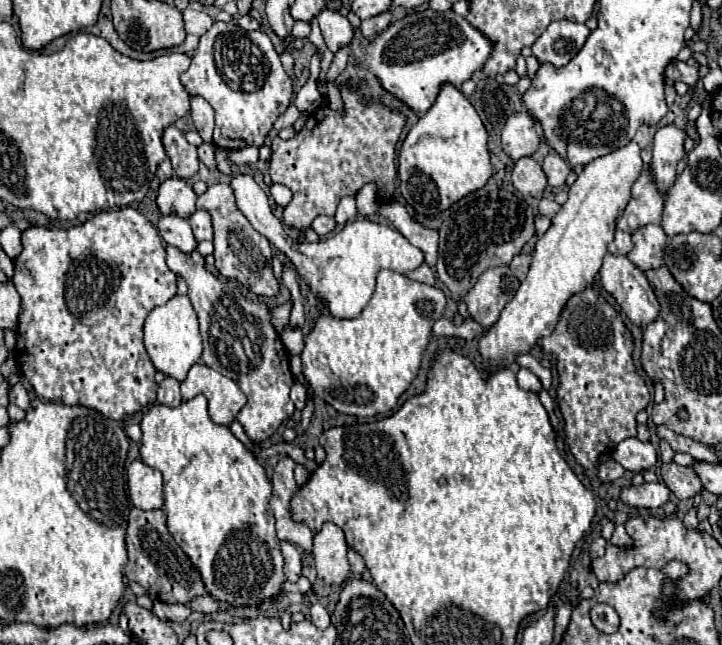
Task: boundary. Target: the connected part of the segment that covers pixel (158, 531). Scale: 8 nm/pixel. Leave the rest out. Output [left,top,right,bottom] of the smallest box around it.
[124,509,206,603]

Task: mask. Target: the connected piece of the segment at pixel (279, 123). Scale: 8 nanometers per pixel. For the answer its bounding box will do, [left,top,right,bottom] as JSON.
[274,104,302,129]

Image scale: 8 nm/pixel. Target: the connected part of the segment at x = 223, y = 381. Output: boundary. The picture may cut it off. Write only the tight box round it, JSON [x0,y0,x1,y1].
[182,363,246,425]

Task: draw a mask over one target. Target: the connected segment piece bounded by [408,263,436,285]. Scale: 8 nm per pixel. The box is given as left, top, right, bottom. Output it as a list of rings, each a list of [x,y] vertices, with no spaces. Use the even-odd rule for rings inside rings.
[[[424,263],[420,269],[414,269],[412,273],[408,273],[408,277],[410,277],[410,279],[414,279],[414,281],[428,283],[428,285],[434,285],[434,283],[436,283],[436,277],[434,277],[432,269],[430,269],[426,263]]]

